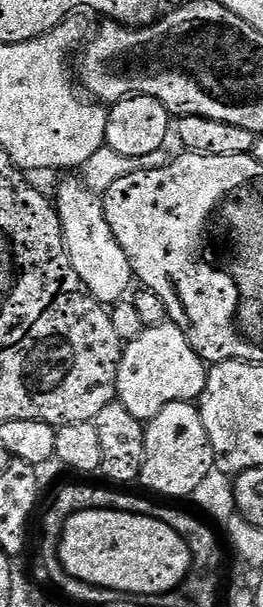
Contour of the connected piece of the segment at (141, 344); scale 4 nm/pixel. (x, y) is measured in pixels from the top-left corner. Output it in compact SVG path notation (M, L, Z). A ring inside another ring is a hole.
M148 326L140 329L132 342L126 343L123 360L117 372L115 393L117 401L141 423L148 423L165 404L174 402L195 402L202 398L207 383L208 363L199 357L197 351L183 335L183 326Z

